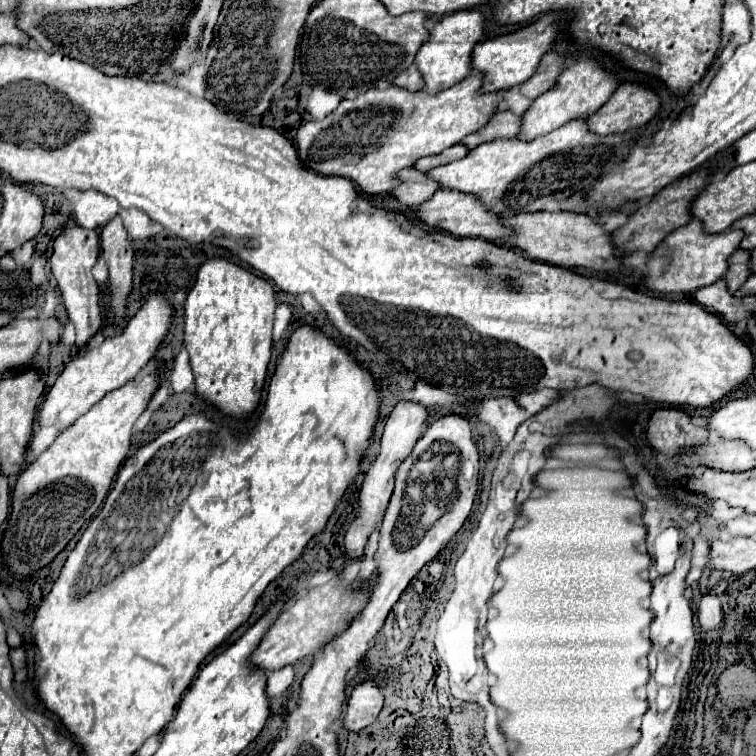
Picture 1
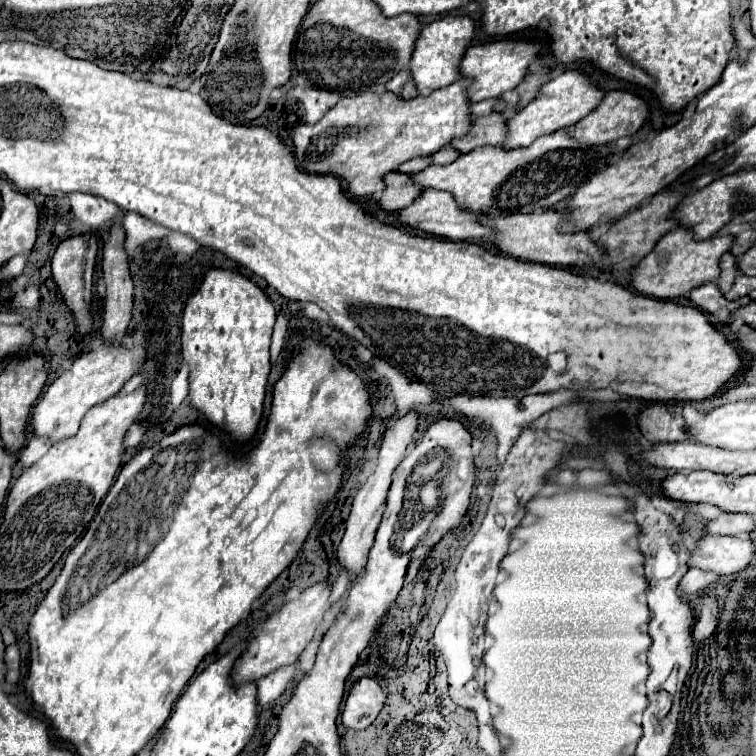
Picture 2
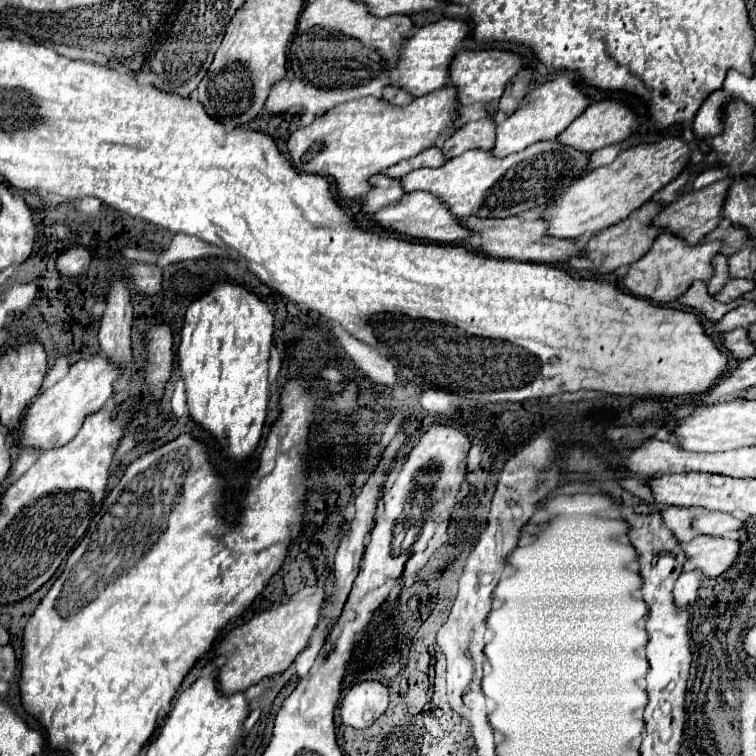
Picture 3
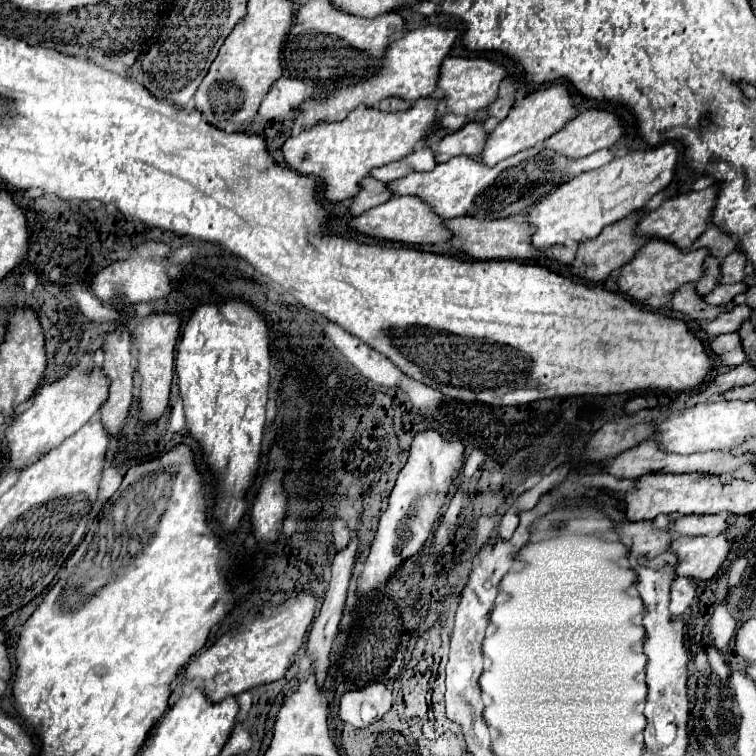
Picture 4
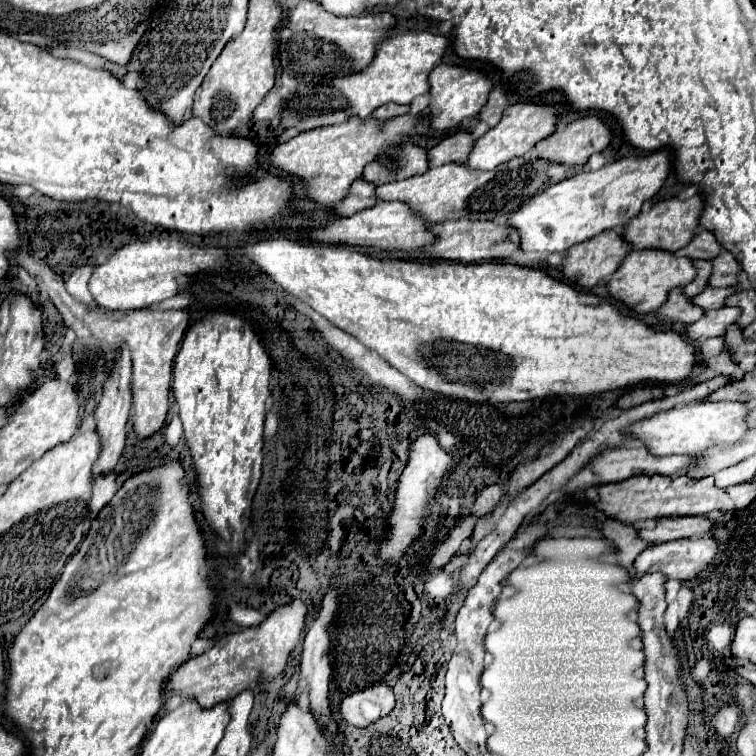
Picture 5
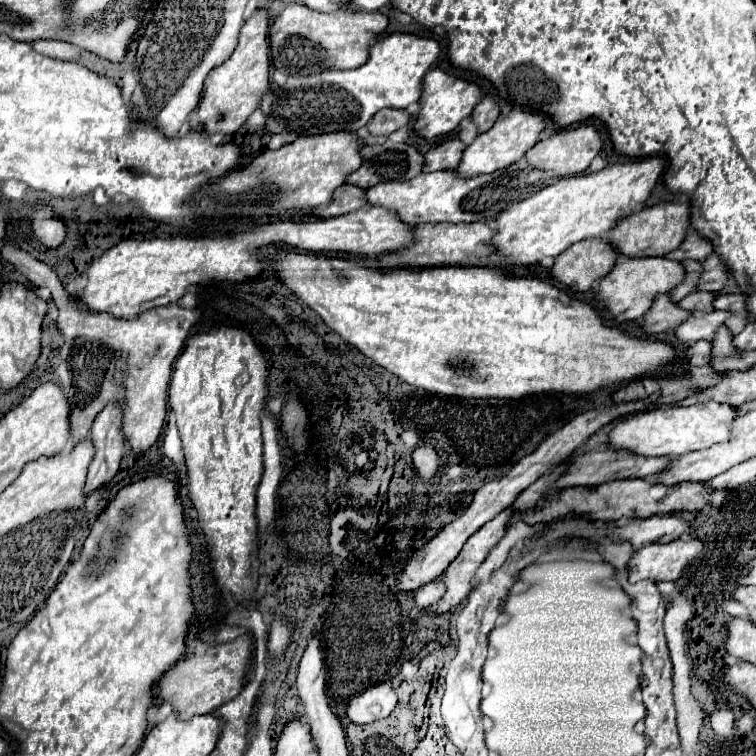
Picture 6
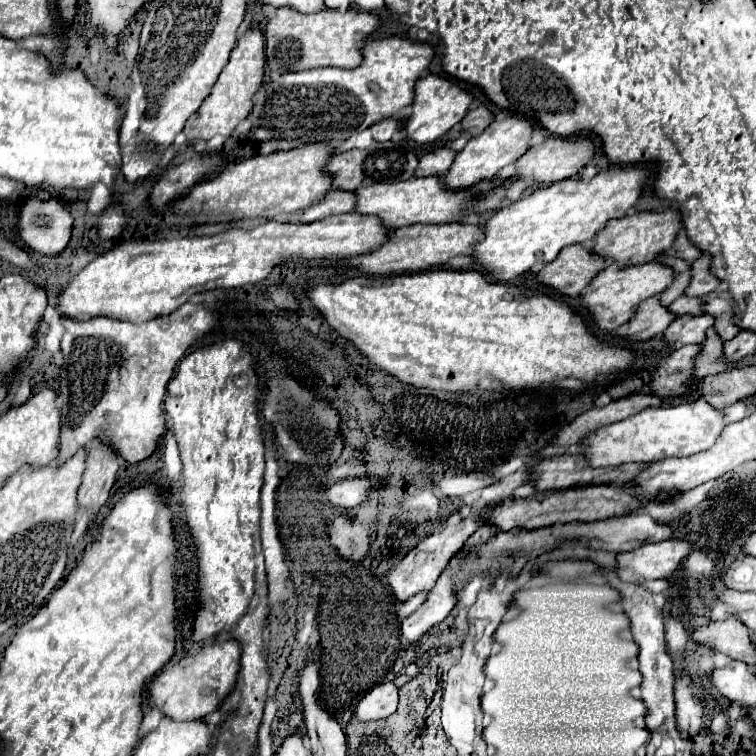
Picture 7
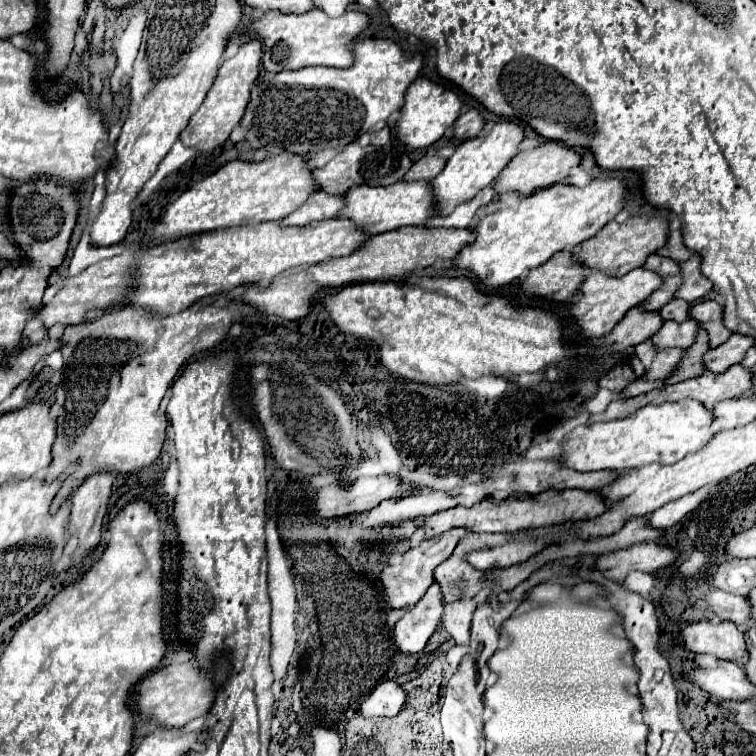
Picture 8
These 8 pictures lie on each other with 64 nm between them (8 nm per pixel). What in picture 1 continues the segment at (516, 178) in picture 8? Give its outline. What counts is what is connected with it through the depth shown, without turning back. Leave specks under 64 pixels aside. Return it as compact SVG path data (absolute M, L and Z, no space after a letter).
M620 84L610 100L588 116L588 130L600 136L632 132L644 126L658 110L660 98L654 90L640 84Z

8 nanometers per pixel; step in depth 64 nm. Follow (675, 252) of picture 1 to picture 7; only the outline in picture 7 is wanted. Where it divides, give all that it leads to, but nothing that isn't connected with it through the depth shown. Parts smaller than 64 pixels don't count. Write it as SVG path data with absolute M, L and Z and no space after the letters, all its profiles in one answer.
M648 262L648 264L640 264L640 266L630 266L620 270L616 264L606 266L604 270L600 270L592 282L586 286L586 292L582 294L582 306L588 310L590 322L598 328L598 330L606 330L612 332L616 328L620 328L622 324L626 324L632 316L634 316L634 308L654 296L660 294L662 290L666 290L674 280L674 272L658 262Z

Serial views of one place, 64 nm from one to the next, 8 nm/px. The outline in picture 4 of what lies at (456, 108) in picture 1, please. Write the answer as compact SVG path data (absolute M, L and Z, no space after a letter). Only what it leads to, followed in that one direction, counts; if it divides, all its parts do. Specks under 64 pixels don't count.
M420 98L406 112L380 112L378 108L356 108L342 122L320 122L310 130L288 138L282 144L284 162L290 170L302 176L320 178L322 196L328 202L344 202L358 194L358 182L378 166L400 160L414 152L414 146L424 140L426 130L438 118L440 98Z

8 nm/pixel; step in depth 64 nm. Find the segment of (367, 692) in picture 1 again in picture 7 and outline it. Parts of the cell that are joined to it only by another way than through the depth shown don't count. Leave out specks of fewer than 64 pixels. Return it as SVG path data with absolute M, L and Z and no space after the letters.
M386 682L386 684L378 684L358 702L354 716L362 722L378 720L394 714L396 706L398 706L398 688L394 682Z

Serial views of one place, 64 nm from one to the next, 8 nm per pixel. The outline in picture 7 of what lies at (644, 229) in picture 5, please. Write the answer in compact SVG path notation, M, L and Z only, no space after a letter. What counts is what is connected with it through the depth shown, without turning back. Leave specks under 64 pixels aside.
M672 208L664 212L638 212L632 216L624 216L618 220L610 220L592 240L590 250L598 254L604 260L610 260L618 264L618 268L626 266L636 266L636 264L646 264L652 262L658 254L668 250L674 244L676 232L682 228L680 214Z

